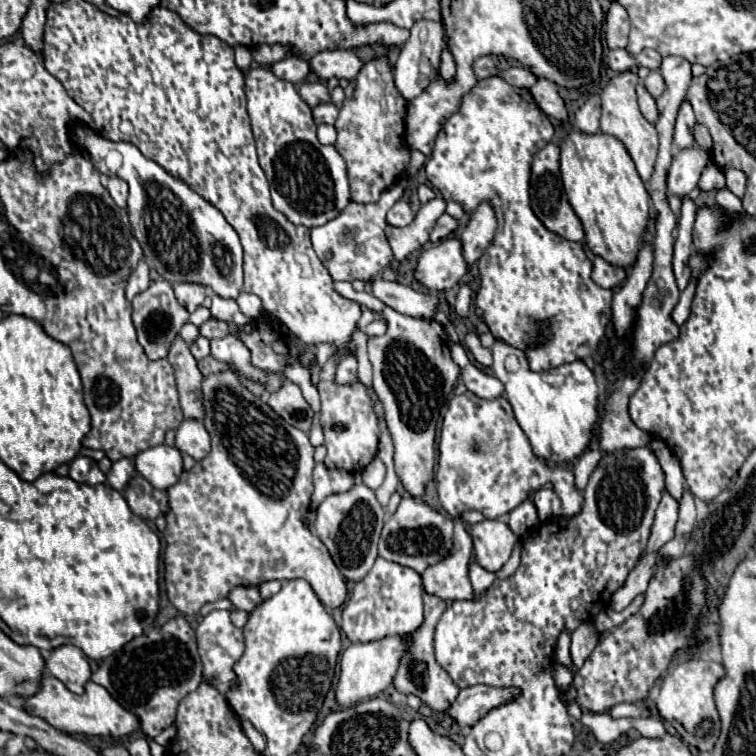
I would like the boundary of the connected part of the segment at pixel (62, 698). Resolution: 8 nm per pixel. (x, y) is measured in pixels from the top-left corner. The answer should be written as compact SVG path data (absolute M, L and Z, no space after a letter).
M43 674L39 680L39 690L31 696L23 696L25 710L31 716L43 718L47 724L51 724L55 730L67 732L67 734L87 734L87 736L127 736L131 734L139 720L135 714L127 712L123 706L119 706L109 692L95 684L87 682L83 694L69 692L59 680L55 680L51 674Z

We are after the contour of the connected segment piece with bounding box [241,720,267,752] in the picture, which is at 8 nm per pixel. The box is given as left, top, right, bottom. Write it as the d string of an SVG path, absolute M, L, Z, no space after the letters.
M243 720L241 724L243 724L243 730L245 730L245 734L247 734L247 736L249 736L249 740L253 742L255 750L257 750L257 752L263 752L263 750L267 748L267 738L265 738L261 732L257 732L257 730L253 728L253 724L249 724L247 720Z

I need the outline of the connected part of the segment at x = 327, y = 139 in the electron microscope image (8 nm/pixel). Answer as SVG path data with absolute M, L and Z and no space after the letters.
M321 124L321 126L317 126L317 136L319 136L321 144L335 144L335 140L337 140L337 130L335 130L333 126Z

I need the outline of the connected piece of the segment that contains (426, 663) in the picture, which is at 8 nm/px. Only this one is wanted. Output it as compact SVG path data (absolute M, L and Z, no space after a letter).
M423 594L423 600L425 600L425 622L423 622L423 628L419 628L419 632L409 634L411 652L407 652L407 656L403 656L403 664L399 664L399 676L395 676L395 688L403 692L403 680L409 680L411 694L419 696L423 700L423 704L429 706L433 712L445 714L447 708L455 702L455 698L459 694L459 688L455 686L455 682L435 662L435 652L433 652L433 628L435 628L439 616L443 614L443 610L447 608L447 604L441 598L431 596L431 594Z

